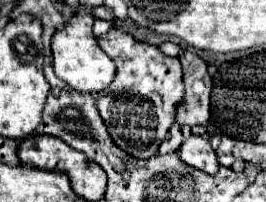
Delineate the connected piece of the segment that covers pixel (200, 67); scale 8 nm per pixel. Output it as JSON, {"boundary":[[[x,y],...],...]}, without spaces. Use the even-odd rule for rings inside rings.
{"boundary":[[[183,50],[179,56],[183,64],[185,82],[185,102],[177,108],[179,126],[207,126],[209,122],[209,98],[211,98],[211,76],[207,74],[207,64],[193,52]]]}

